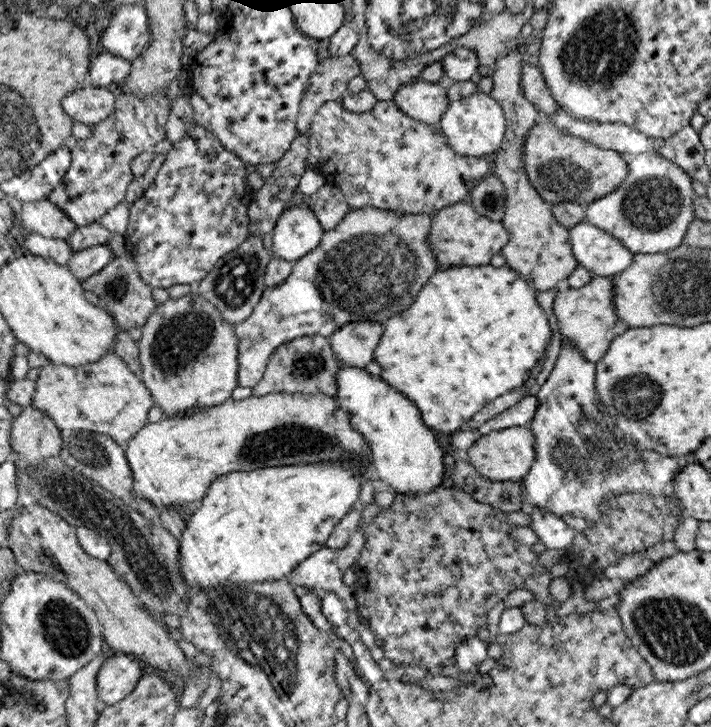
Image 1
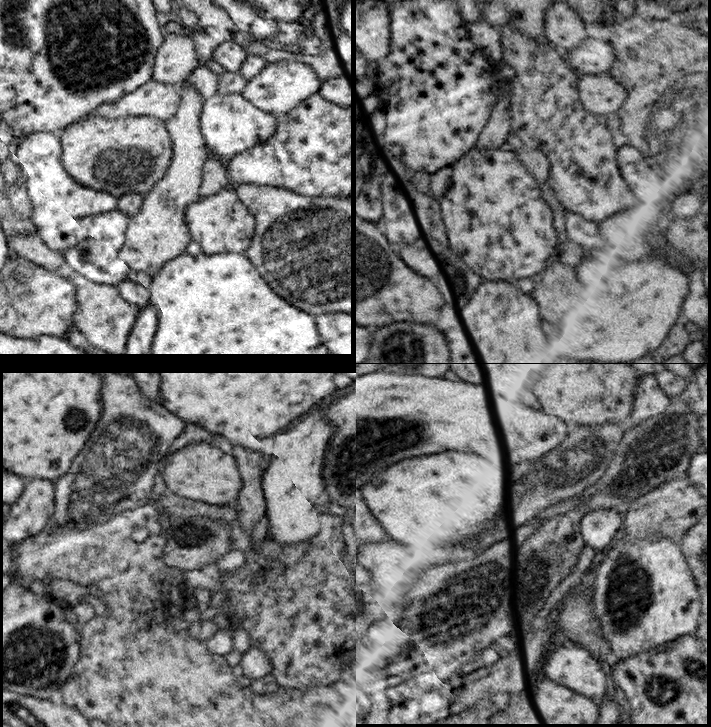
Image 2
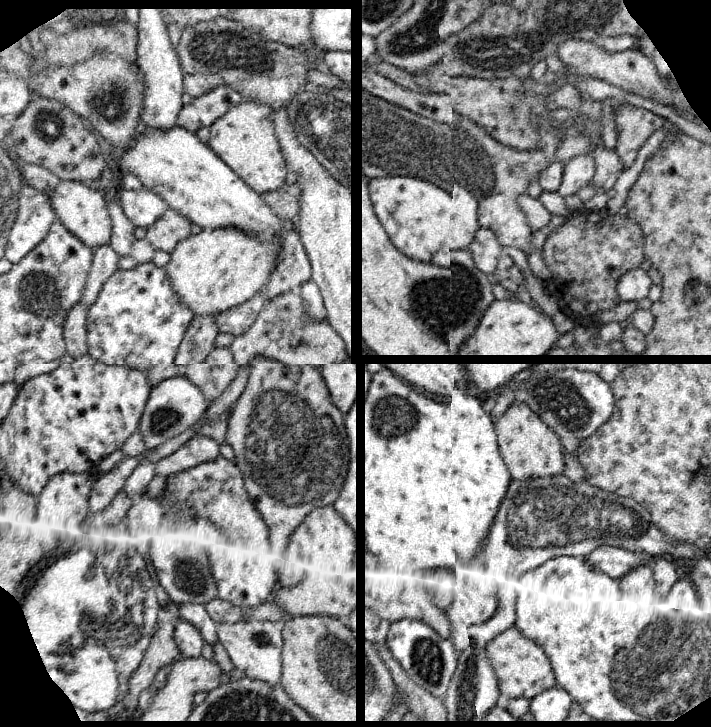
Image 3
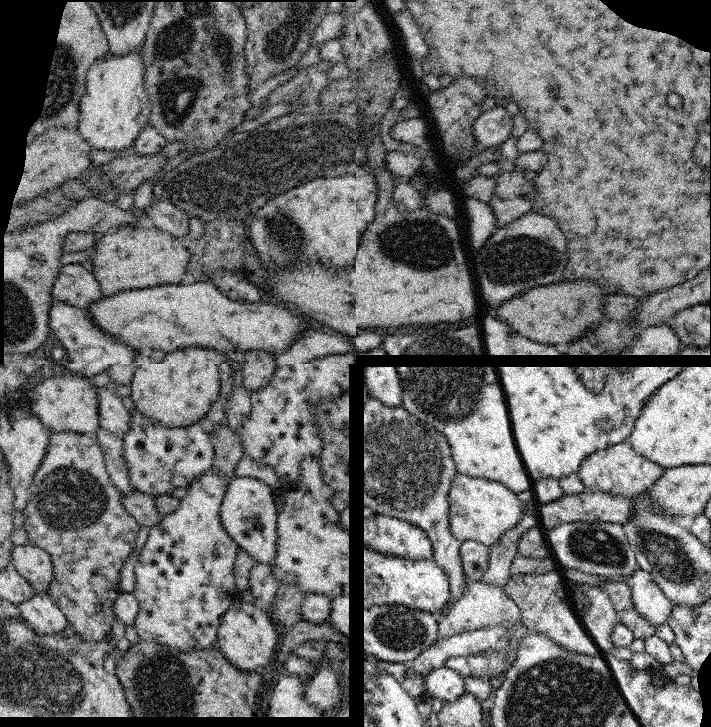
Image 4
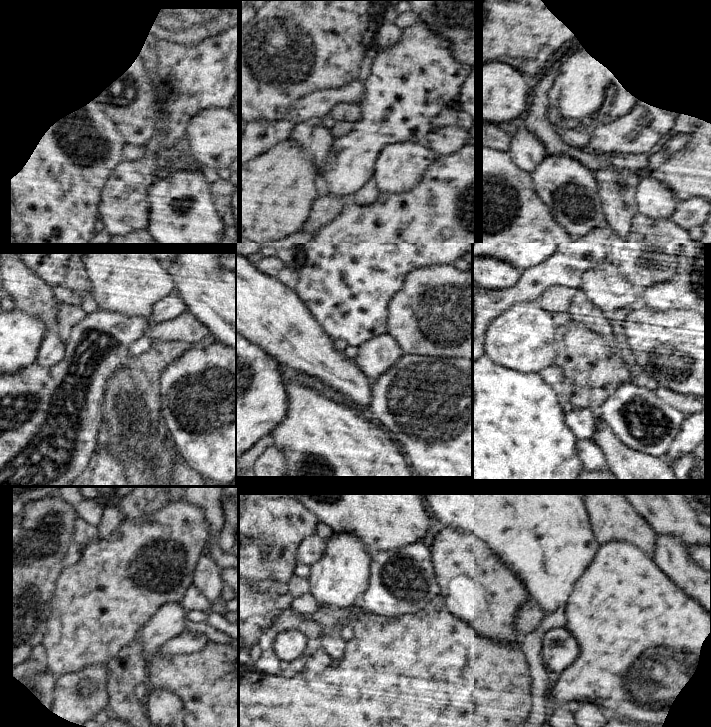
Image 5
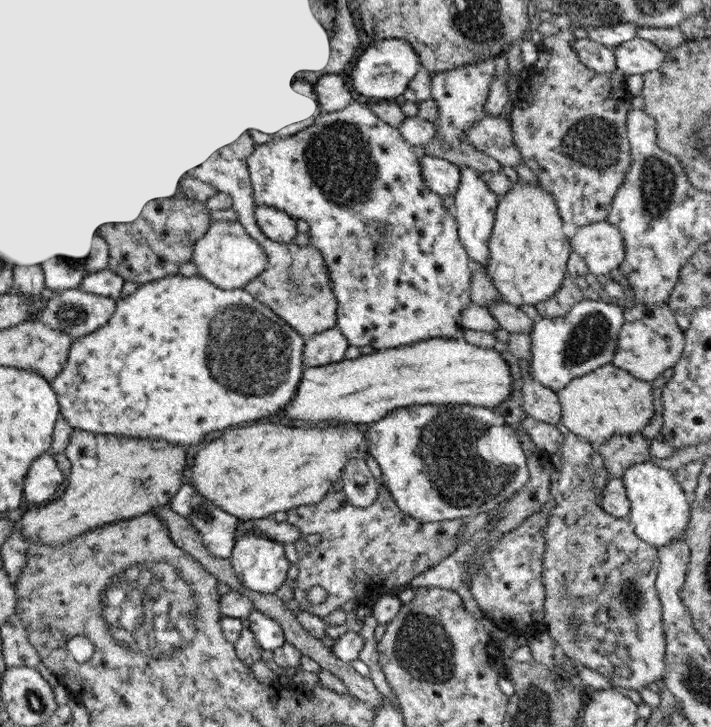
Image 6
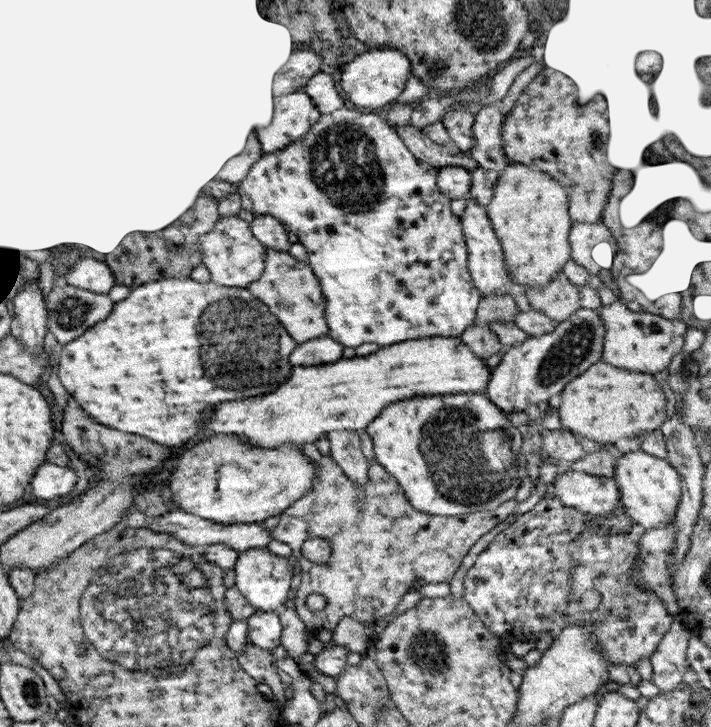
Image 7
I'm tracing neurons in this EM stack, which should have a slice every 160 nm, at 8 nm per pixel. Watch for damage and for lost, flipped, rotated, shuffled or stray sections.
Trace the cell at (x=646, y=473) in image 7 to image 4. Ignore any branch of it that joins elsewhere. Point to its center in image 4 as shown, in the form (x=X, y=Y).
(x=115, y=109)

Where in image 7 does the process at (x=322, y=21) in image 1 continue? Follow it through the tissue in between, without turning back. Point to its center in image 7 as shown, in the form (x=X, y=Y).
(x=373, y=80)

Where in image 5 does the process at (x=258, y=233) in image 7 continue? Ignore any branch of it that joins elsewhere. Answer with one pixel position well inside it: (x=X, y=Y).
(x=490, y=272)

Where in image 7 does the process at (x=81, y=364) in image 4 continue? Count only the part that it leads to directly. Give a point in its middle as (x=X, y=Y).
(x=531, y=373)

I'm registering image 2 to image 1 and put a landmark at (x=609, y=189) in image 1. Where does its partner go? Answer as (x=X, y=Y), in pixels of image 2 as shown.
(x=90, y=174)

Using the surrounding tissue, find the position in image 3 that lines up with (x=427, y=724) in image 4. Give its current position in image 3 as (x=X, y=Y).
(x=151, y=666)

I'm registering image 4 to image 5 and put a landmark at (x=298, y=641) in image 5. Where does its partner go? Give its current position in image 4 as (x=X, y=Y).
(x=495, y=134)

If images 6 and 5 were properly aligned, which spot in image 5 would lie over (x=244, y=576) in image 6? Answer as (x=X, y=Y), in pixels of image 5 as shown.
(x=334, y=612)

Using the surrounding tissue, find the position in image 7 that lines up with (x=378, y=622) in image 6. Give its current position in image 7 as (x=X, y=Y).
(x=378, y=622)

